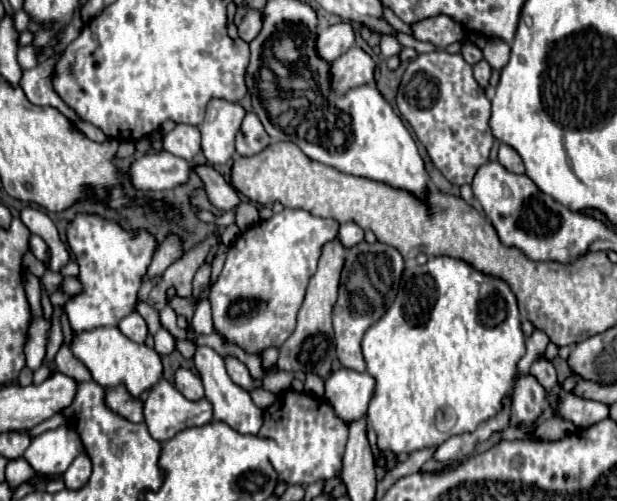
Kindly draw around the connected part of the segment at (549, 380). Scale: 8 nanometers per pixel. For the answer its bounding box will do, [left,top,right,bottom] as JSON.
[530,359,562,393]

